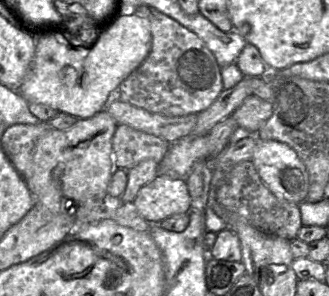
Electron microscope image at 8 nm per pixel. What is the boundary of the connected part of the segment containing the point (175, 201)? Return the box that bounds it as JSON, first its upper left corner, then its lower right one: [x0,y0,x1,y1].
[133,174,191,224]

